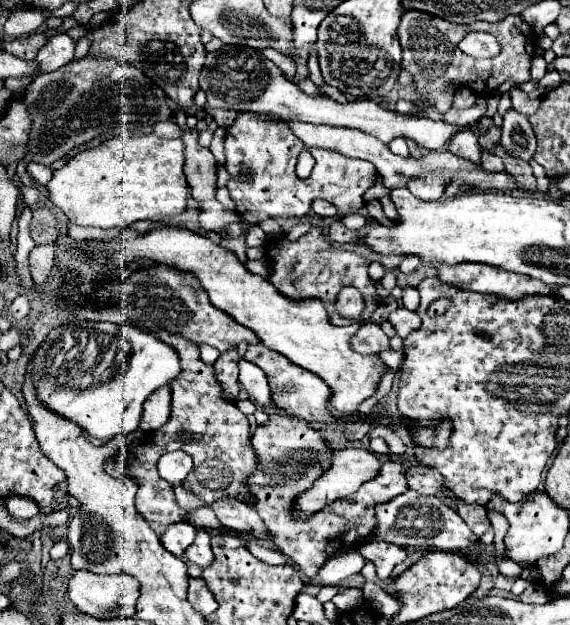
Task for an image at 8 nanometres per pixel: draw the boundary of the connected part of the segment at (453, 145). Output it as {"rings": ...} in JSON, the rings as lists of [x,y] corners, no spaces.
{"rings":[[[460,131],[448,143],[448,151],[460,159],[468,159],[472,163],[480,163],[480,145],[478,137],[472,131]]]}

